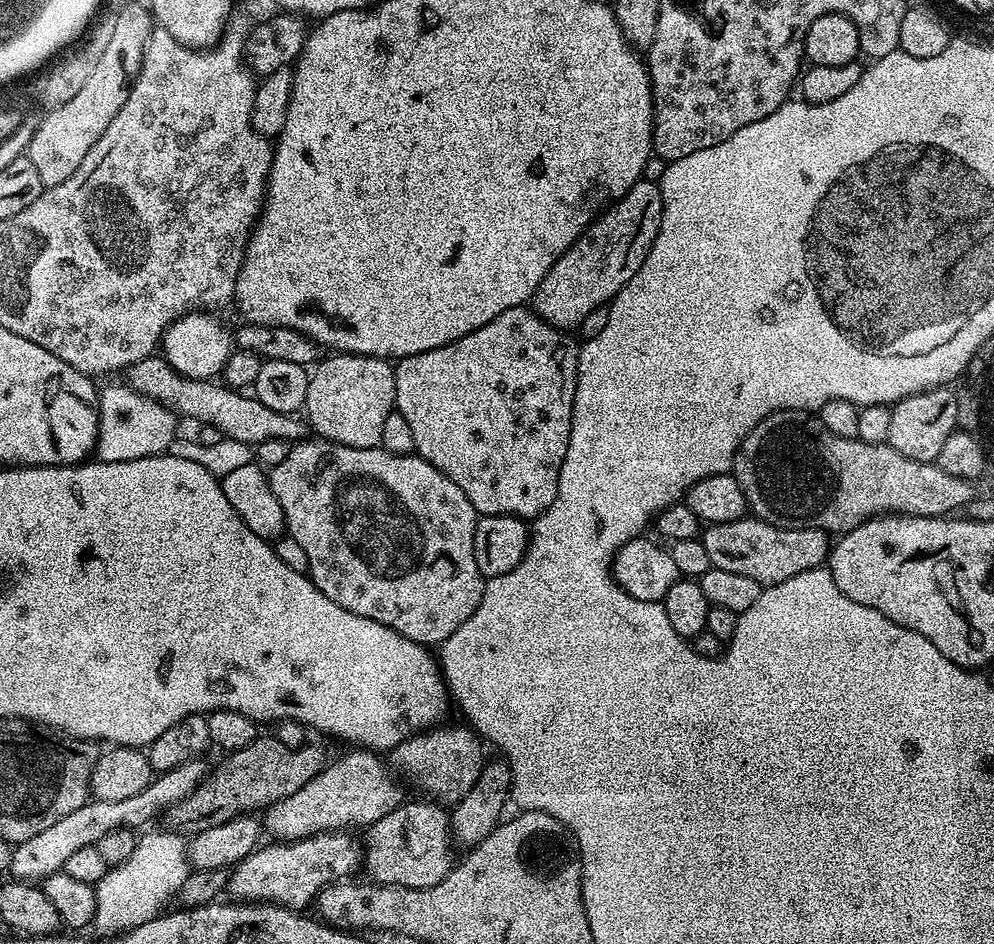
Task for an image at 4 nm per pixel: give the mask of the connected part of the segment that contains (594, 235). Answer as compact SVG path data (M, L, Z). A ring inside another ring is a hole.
M641 178L624 197L608 205L591 226L550 266L530 304L547 324L561 330L575 329L590 310L605 307L646 258L662 222L662 194L655 179Z

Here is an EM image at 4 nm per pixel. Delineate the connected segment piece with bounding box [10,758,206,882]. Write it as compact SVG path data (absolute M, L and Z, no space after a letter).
M193 758L182 766L174 766L174 770L161 772L134 798L122 798L122 802L106 802L93 799L91 802L78 806L71 814L66 814L54 826L42 830L42 834L34 834L34 838L26 838L15 845L12 850L10 872L15 879L25 882L43 882L50 874L61 871L64 863L76 850L97 844L108 832L119 828L133 830L143 829L156 815L167 813L182 798L186 798L204 780L206 767L203 759Z

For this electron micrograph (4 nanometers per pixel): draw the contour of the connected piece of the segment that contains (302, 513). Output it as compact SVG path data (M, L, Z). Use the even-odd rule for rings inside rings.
M305 438L293 443L286 458L270 468L268 481L270 490L274 490L274 498L278 498L282 505L287 535L292 536L294 542L298 542L298 546L302 546L306 553L306 575L314 582L314 586L318 586L318 590L322 590L322 594L326 594L326 598L330 598L330 602L338 602L342 610L380 622L382 626L425 646L443 644L446 638L450 638L450 634L454 634L454 630L458 630L458 626L462 626L462 622L466 622L466 618L470 618L470 614L474 614L474 610L478 610L486 583L486 577L478 570L478 562L474 562L474 530L478 513L470 498L462 494L462 489L454 486L454 482L450 482L450 478L446 478L446 474L442 474L442 470L438 470L430 462L415 454L403 456L387 452L381 447L351 448L329 440Z

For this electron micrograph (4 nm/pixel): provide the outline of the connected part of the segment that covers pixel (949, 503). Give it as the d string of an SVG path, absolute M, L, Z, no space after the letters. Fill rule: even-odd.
M785 408L782 412L772 412L764 420L758 422L750 430L747 438L740 443L740 448L732 460L731 475L736 477L738 486L742 486L742 494L746 494L746 502L751 515L757 520L765 520L767 524L773 524L779 528L821 528L829 534L843 534L854 530L860 524L873 520L876 516L895 514L898 516L942 516L956 514L963 509L966 502L970 502L974 495L973 481L966 478L958 478L954 474L946 474L936 463L914 462L912 458L906 458L906 454L898 454L887 442L882 444L871 444L862 442L856 438L842 438L830 430L824 428L819 418L810 418L809 413L799 412L797 408Z

